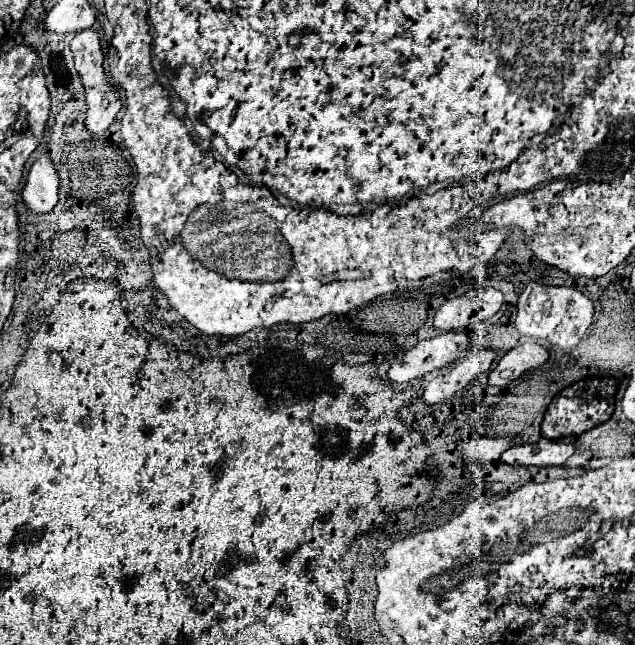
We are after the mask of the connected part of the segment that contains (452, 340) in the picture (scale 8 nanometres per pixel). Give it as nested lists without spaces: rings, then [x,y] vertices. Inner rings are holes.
[[[447,332],[421,340],[391,364],[387,376],[391,382],[409,382],[455,362],[467,352],[467,348],[469,336],[465,332]]]

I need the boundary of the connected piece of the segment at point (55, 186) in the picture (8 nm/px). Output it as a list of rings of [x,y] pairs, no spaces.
[[[41,156],[35,160],[27,174],[27,184],[21,192],[23,202],[33,212],[51,212],[57,204],[59,196],[59,174],[49,156]]]

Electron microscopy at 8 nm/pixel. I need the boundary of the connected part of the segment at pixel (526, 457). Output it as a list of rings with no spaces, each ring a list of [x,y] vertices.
[[[541,438],[537,444],[523,444],[509,448],[503,452],[501,460],[505,464],[519,464],[519,466],[561,466],[567,458],[575,452],[573,444],[555,442]]]

